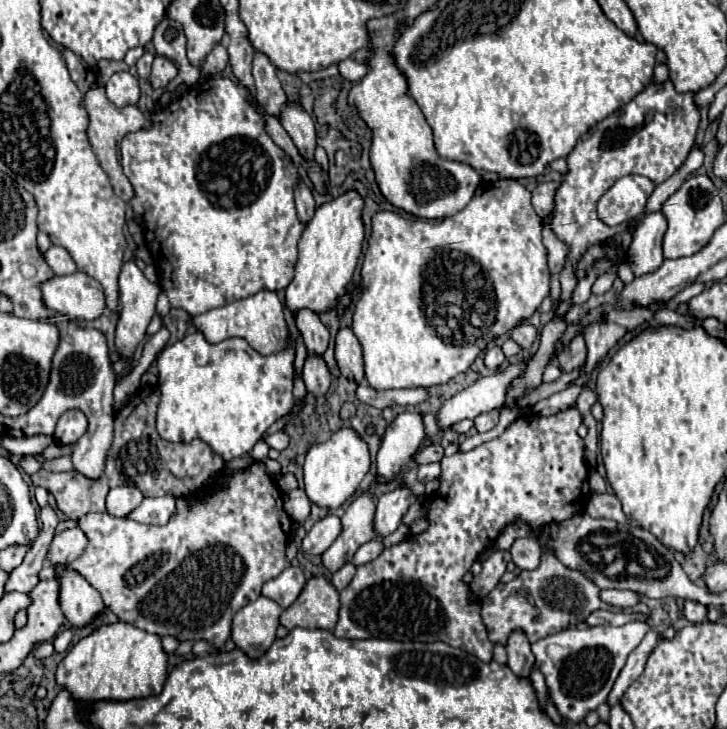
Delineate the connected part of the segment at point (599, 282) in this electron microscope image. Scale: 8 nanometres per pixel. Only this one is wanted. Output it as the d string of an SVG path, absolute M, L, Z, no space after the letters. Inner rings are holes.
M603 274L603 276L599 276L599 278L595 280L591 292L593 292L593 294L605 294L605 292L611 288L611 284L613 284L615 278L617 278L617 274Z

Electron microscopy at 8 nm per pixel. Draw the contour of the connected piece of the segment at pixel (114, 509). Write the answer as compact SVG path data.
M117 486L111 488L107 494L107 512L113 516L127 516L133 508L137 508L143 500L141 490L137 490L135 486Z

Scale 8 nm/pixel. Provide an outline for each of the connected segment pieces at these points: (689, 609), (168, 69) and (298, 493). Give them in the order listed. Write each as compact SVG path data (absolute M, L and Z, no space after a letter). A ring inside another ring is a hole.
M685 600L683 602L683 616L689 622L703 622L705 620L705 614L707 614L707 608L703 604L693 602L693 600Z
M155 56L153 66L151 66L151 86L153 88L167 88L167 84L177 76L177 66L173 60L165 56Z
M301 488L287 492L285 510L289 512L289 516L295 522L303 522L309 516L309 508L311 508L311 502L309 502L309 498L305 496L305 492Z

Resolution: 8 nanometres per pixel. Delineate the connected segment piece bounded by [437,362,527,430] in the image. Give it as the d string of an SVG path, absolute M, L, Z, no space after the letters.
M519 362L505 368L499 374L483 376L473 386L449 398L439 410L439 416L437 416L439 426L445 430L445 426L451 426L459 420L465 420L465 418L473 420L477 414L489 412L493 408L501 408L505 404L505 388L513 382L513 378L517 378L525 370L525 364L527 362Z

